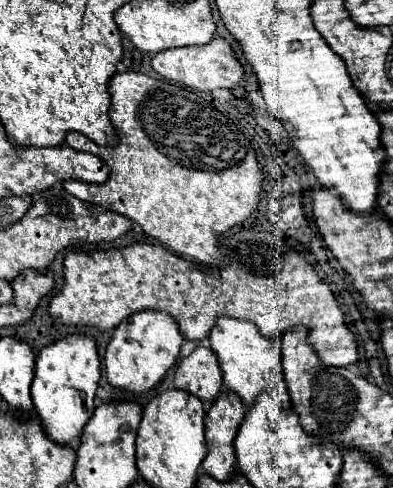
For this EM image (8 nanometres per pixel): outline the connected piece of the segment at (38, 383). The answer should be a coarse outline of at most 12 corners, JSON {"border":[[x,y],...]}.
{"border":[[89,336],[39,352],[31,398],[49,440],[73,450],[101,378]]}

